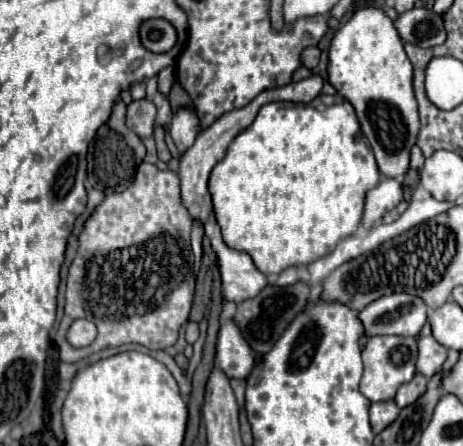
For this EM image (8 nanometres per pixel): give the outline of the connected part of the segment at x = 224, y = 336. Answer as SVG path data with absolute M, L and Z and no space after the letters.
M231 320L219 330L215 362L231 380L245 380L253 370L253 352L249 350L249 344L241 338L241 334L237 334L237 326L233 326Z

